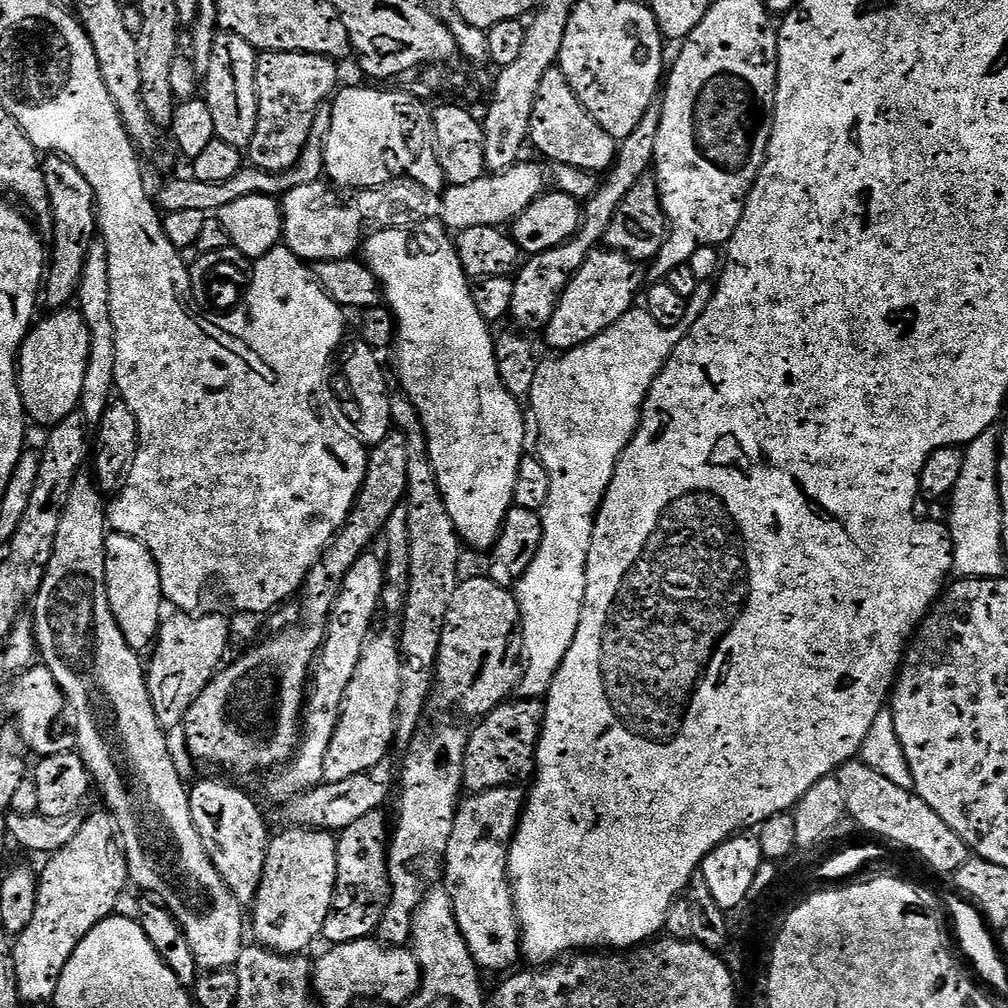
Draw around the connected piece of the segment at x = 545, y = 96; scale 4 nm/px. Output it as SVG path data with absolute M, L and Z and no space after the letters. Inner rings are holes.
M558 66L546 70L538 86L538 98L534 98L534 114L530 118L530 144L548 160L557 165L579 168L581 172L604 174L616 162L618 141L582 106L574 94L566 74Z

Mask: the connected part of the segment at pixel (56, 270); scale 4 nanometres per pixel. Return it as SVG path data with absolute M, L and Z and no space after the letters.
M51 154L45 155L42 163L52 207L52 244L50 240L50 263L42 285L42 304L48 310L59 310L75 301L86 266L86 254L90 254L90 246L98 236L98 205L90 182L86 182L86 174L82 174L78 166L74 166L64 156Z

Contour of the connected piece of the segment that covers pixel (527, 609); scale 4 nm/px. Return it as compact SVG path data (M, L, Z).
M633 310L590 342L557 355L557 360L540 360L538 374L534 374L534 386L527 399L532 403L532 412L540 427L540 444L544 449L539 449L538 455L550 474L550 498L542 510L544 541L530 570L514 589L520 604L524 646L530 657L522 681L525 697L547 697L552 680L574 642L584 609L588 552L592 548L596 517L600 515L620 457L628 451L629 442L640 429L648 391L672 357L672 351L679 346L681 335L680 328L662 326L646 310Z

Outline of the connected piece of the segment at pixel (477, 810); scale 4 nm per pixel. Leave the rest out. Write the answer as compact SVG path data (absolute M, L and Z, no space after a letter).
M520 786L495 788L461 799L442 861L442 884L454 906L458 930L466 938L476 967L485 973L507 973L522 960L520 919L508 878L508 851L525 807L526 792Z

